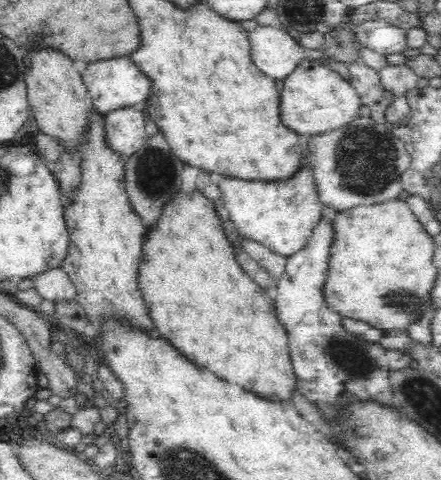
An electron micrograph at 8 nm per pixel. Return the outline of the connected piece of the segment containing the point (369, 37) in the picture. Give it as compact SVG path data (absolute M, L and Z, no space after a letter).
M373 18L353 27L353 30L363 47L377 53L387 56L407 49L406 29L398 23Z

